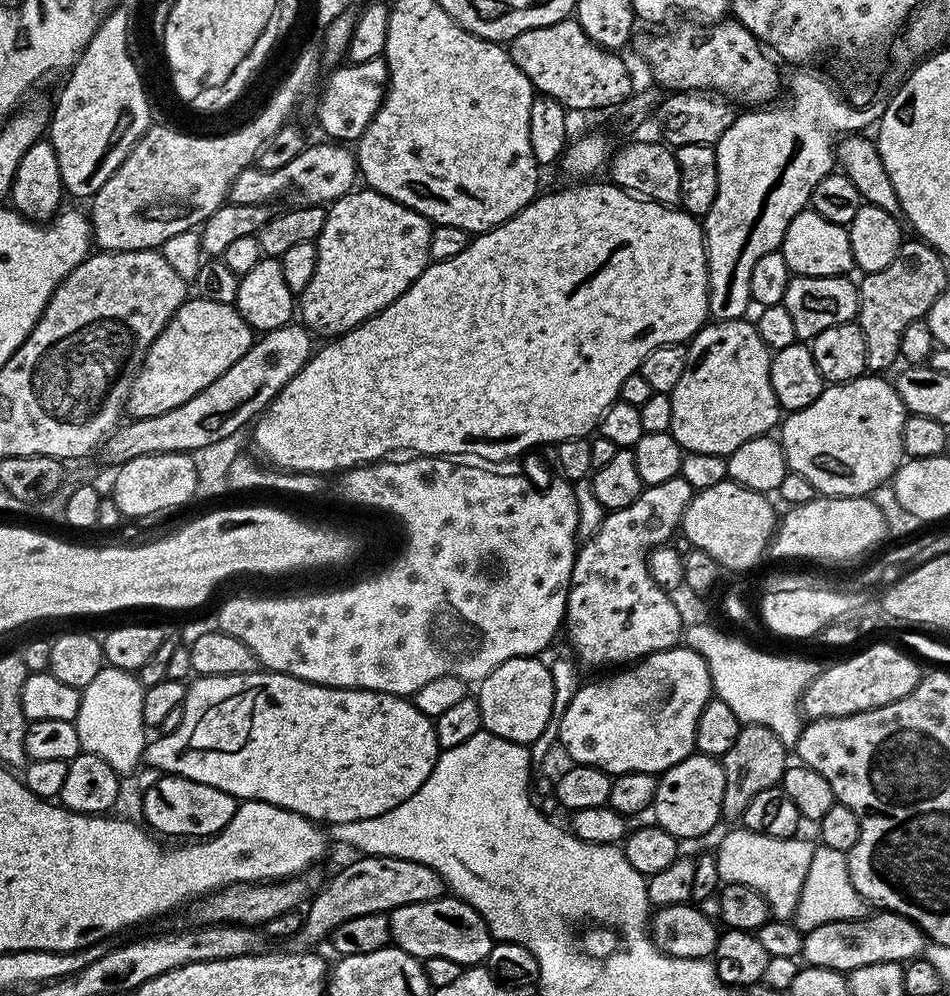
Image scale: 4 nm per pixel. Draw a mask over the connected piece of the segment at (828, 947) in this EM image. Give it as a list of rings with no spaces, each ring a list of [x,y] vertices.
[[[887,910],[875,914],[869,914],[863,920],[831,920],[808,928],[802,936],[803,963],[810,968],[847,974],[858,970],[858,966],[870,966],[874,962],[899,964],[925,955],[926,937],[915,922]]]

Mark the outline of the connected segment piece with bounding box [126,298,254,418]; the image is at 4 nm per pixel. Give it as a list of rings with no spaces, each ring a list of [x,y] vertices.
[[[189,298],[184,305],[168,320],[168,325],[158,334],[158,338],[150,346],[150,350],[144,356],[144,362],[140,365],[140,371],[136,373],[132,381],[132,390],[128,394],[126,412],[129,417],[157,416],[166,414],[166,410],[174,410],[182,406],[182,402],[190,402],[194,394],[206,390],[210,382],[217,380],[238,358],[250,350],[254,343],[254,329],[240,316],[240,311],[230,304],[222,302],[206,302],[199,298]]]

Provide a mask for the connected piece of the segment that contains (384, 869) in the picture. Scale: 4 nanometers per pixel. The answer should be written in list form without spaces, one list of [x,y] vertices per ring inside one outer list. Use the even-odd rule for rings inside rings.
[[[361,855],[356,859],[360,860],[346,865],[317,896],[315,893],[311,897],[307,905],[308,917],[303,917],[298,934],[290,941],[293,949],[308,950],[319,940],[327,941],[333,930],[347,920],[391,914],[398,906],[430,902],[445,895],[444,879],[430,866],[393,856]]]

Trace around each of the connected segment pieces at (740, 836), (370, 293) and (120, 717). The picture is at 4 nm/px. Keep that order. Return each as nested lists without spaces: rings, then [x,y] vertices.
[[[745,828],[731,829],[722,844],[717,846],[714,869],[724,884],[750,886],[763,894],[771,919],[791,921],[792,915],[797,915],[806,874],[816,849],[814,844],[800,839],[798,836],[774,839]]]
[[[353,190],[332,201],[326,208],[326,226],[314,241],[318,250],[318,266],[310,286],[299,293],[298,316],[313,333],[335,338],[364,324],[379,314],[407,290],[429,266],[430,234],[433,225],[422,214],[371,190]]]
[[[108,664],[100,668],[80,693],[79,712],[74,723],[81,749],[110,763],[115,772],[132,771],[144,752],[148,733],[143,718],[145,688],[137,675]]]

